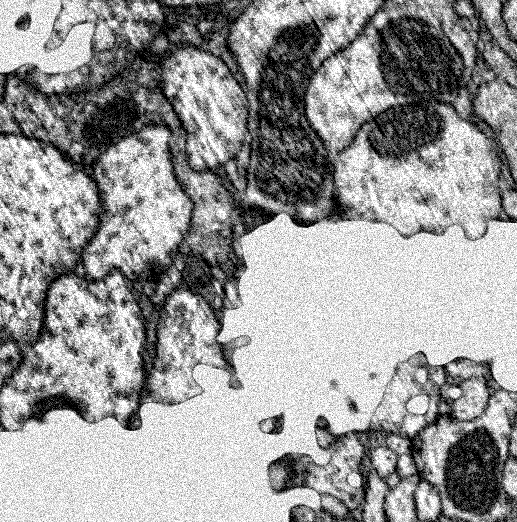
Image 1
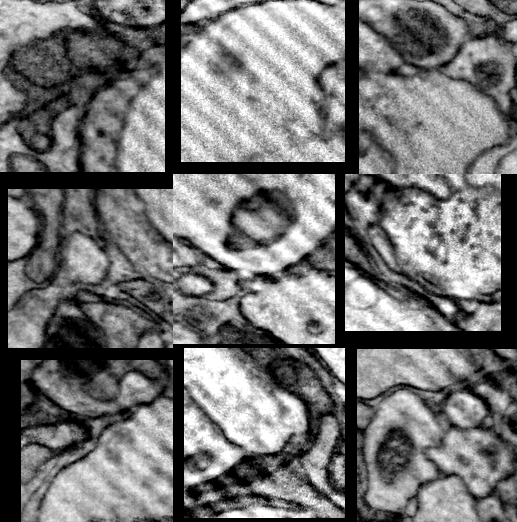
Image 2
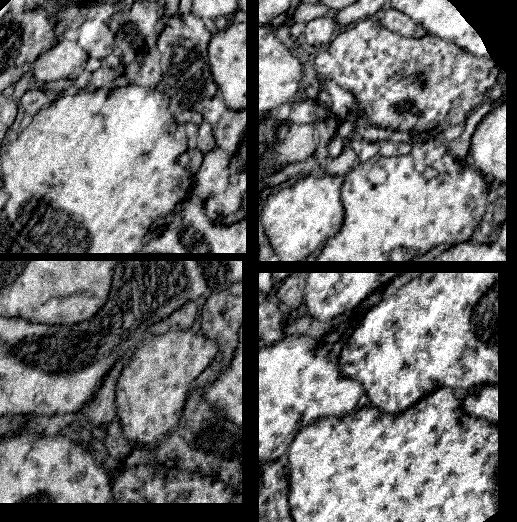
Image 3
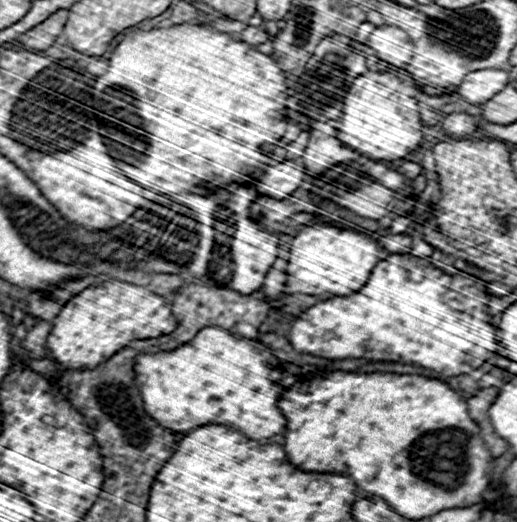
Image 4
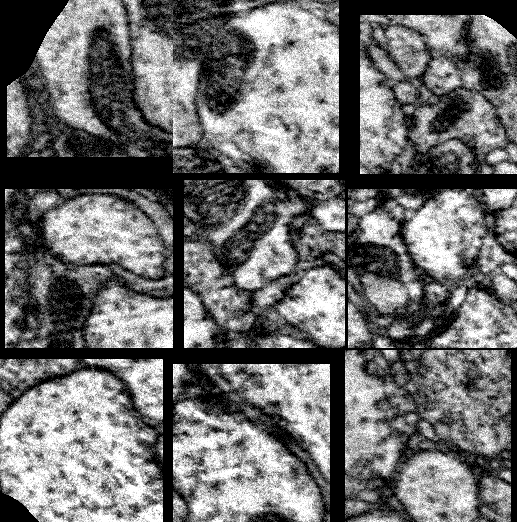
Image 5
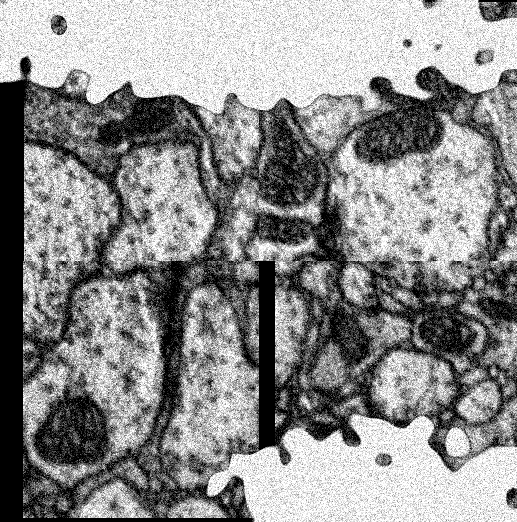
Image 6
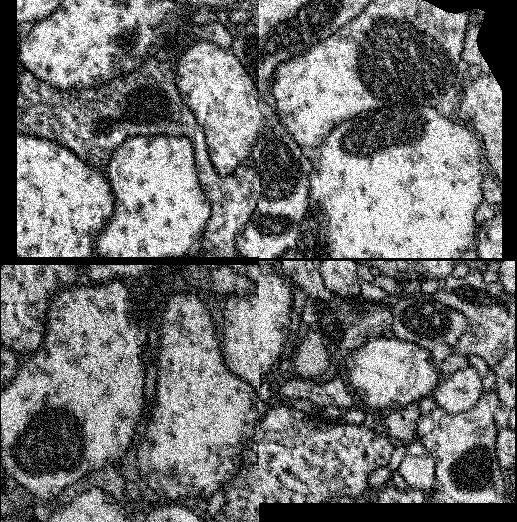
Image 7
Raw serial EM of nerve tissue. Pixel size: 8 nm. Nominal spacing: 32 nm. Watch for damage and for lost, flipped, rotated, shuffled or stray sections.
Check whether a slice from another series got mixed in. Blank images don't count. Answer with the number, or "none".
2

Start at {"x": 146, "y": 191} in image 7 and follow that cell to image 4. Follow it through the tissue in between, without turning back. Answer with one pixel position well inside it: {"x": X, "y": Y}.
{"x": 217, "y": 378}

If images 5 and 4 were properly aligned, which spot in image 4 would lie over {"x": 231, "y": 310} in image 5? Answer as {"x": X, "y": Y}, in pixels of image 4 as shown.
{"x": 253, "y": 319}

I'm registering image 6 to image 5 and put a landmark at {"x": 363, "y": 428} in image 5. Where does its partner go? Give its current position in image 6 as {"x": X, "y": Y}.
{"x": 206, "y": 440}

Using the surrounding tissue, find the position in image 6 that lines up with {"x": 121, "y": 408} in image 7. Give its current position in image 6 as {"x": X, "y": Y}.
{"x": 143, "y": 399}

